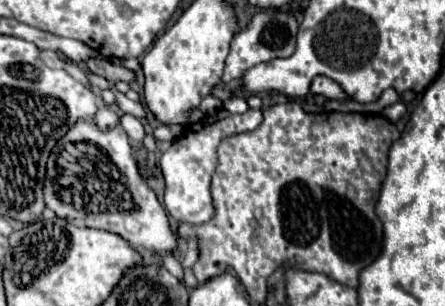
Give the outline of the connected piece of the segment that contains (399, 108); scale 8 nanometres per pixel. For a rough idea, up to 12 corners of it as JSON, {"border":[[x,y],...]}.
{"border":[[394,103],[382,115],[396,123],[405,112],[404,103]]}

